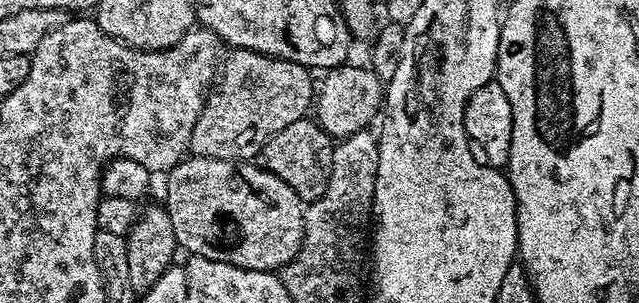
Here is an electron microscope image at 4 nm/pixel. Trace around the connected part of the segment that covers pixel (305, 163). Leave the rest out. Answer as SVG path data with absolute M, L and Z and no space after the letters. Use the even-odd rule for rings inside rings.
M304 117L296 120L296 124L288 124L288 128L276 132L276 136L266 141L260 162L265 169L280 176L280 180L284 180L284 184L288 184L288 188L292 188L303 203L309 204L316 201L324 188L328 188L335 145L335 139L325 134L317 121Z

